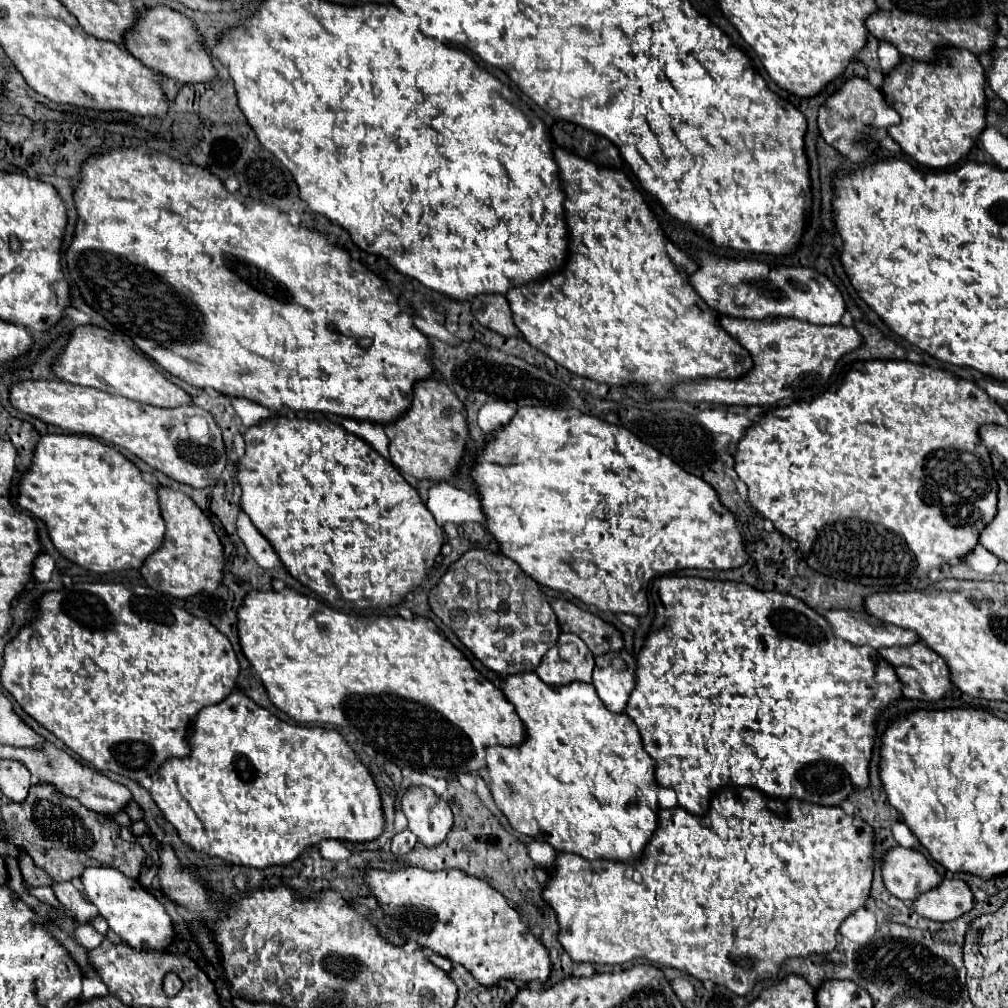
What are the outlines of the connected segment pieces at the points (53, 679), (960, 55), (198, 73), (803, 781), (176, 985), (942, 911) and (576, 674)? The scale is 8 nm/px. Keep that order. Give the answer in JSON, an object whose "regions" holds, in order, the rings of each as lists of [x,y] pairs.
{"regions":[[[[75,584],[73,590],[61,590],[61,592],[47,592],[39,600],[39,618],[27,626],[21,628],[19,634],[13,638],[11,644],[5,646],[3,656],[3,670],[1,670],[1,684],[5,690],[13,694],[13,698],[21,704],[21,708],[33,716],[37,722],[41,722],[49,732],[53,732],[59,740],[65,742],[67,748],[71,748],[75,754],[79,754],[83,760],[87,760],[95,770],[99,772],[115,772],[121,776],[127,776],[131,780],[143,780],[145,776],[151,776],[157,772],[161,764],[169,758],[185,758],[189,756],[191,748],[187,744],[187,732],[191,726],[191,720],[195,720],[197,712],[209,704],[217,704],[229,696],[237,686],[237,674],[239,674],[239,662],[235,656],[235,650],[225,634],[221,634],[209,620],[195,618],[187,614],[185,610],[177,608],[171,598],[157,594],[149,586],[125,586],[125,584]]],[[[941,50],[941,58],[935,64],[905,58],[893,72],[885,74],[885,86],[881,88],[885,100],[901,116],[901,122],[889,128],[891,138],[923,166],[941,170],[955,166],[971,152],[987,128],[985,88],[985,68],[969,50]]],[[[155,6],[141,14],[137,28],[133,28],[125,38],[125,48],[151,70],[159,70],[163,76],[169,76],[183,84],[211,82],[217,74],[195,22],[167,6]]],[[[661,576],[653,582],[653,592],[657,594],[657,618],[653,622],[653,628],[645,640],[645,646],[643,650],[639,652],[639,658],[637,658],[637,684],[635,684],[635,690],[631,692],[629,696],[629,704],[627,704],[627,716],[633,718],[633,722],[637,724],[639,732],[641,732],[641,738],[643,738],[643,746],[645,750],[649,752],[649,756],[655,760],[657,764],[657,782],[659,786],[665,786],[665,788],[673,788],[677,792],[677,800],[679,800],[679,806],[685,808],[687,812],[705,812],[705,808],[709,808],[709,800],[713,798],[713,792],[717,792],[717,788],[725,788],[725,784],[729,786],[749,786],[749,788],[757,788],[761,792],[765,792],[767,796],[771,798],[779,798],[779,800],[789,800],[789,798],[795,798],[795,800],[805,800],[805,802],[813,802],[813,804],[821,804],[821,806],[841,806],[841,802],[847,800],[847,796],[855,790],[865,790],[869,788],[869,764],[871,764],[871,756],[873,756],[873,746],[875,746],[875,718],[891,704],[899,702],[903,698],[901,694],[901,680],[897,680],[897,672],[893,670],[893,666],[875,650],[875,648],[869,648],[869,646],[853,646],[849,644],[847,640],[841,640],[833,628],[829,628],[829,622],[825,620],[823,614],[815,612],[813,608],[809,608],[803,600],[795,598],[795,596],[789,596],[789,594],[781,594],[781,592],[763,592],[763,590],[755,590],[753,586],[749,584],[739,584],[739,582],[721,582],[721,580],[705,580],[705,578],[693,578],[693,576]]],[[[165,974],[165,980],[163,980],[163,992],[171,998],[171,996],[175,996],[175,994],[179,994],[179,990],[181,990],[181,978],[177,976],[177,974]]],[[[947,878],[937,888],[925,892],[919,900],[913,902],[915,912],[919,912],[921,916],[925,916],[929,920],[935,920],[935,922],[957,920],[963,914],[971,912],[971,908],[973,908],[973,892],[971,892],[971,888],[963,880],[947,880]]],[[[561,634],[557,644],[541,658],[537,676],[549,686],[565,686],[571,682],[593,682],[595,658],[585,642],[575,634]]]]}

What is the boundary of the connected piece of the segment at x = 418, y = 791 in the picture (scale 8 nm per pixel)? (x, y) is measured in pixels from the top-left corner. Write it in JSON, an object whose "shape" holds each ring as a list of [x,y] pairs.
{"shape":[[[427,786],[407,788],[407,792],[403,794],[403,800],[401,800],[401,810],[405,812],[405,816],[409,820],[409,830],[429,848],[445,842],[445,836],[453,828],[453,812],[451,812],[449,804],[443,798],[435,796],[435,792]]]}

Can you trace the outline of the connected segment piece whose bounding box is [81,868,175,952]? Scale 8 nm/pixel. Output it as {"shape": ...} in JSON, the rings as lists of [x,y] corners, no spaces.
{"shape":[[[87,868],[81,876],[87,898],[97,906],[99,914],[109,922],[109,928],[135,950],[159,950],[165,952],[173,940],[175,930],[169,914],[161,902],[151,896],[137,880],[127,878],[115,868]]]}

